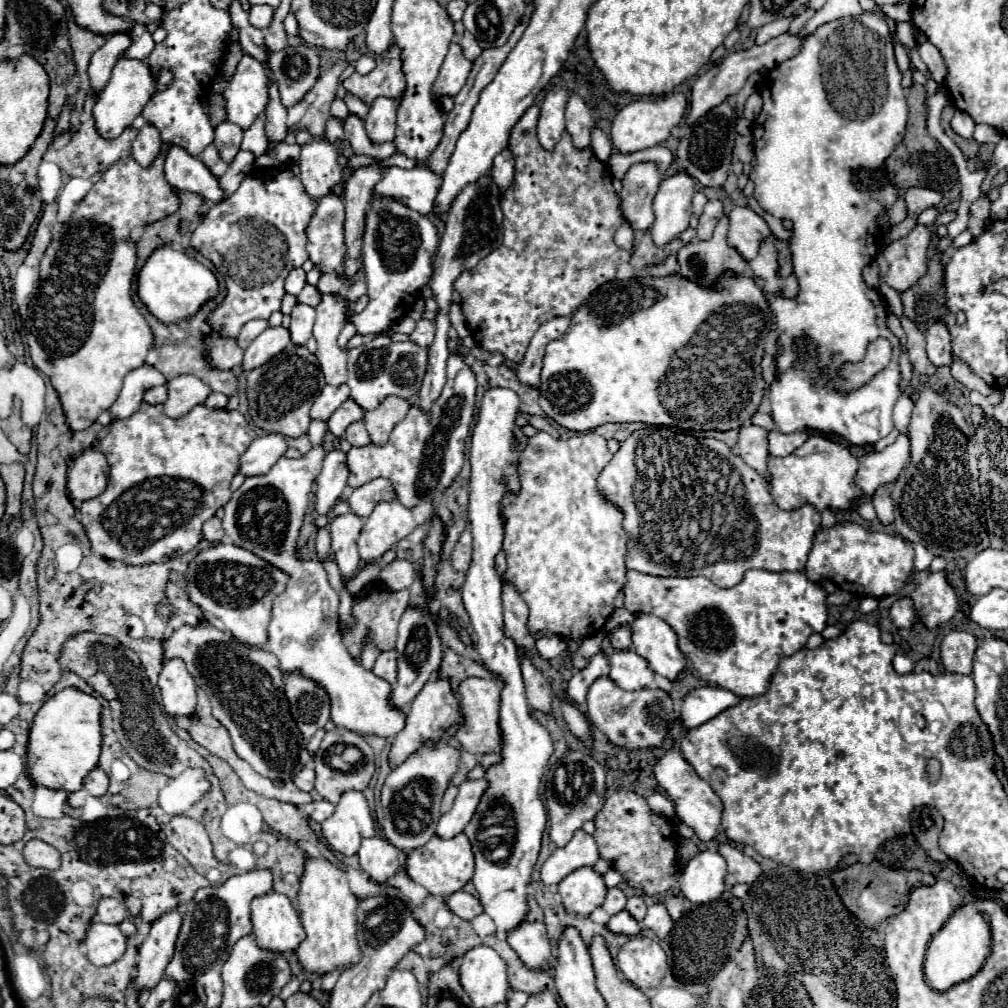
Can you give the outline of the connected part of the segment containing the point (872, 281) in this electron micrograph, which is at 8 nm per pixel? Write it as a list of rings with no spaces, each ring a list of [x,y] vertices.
[[[872,262],[862,270],[862,278],[870,288],[878,288],[878,264]]]

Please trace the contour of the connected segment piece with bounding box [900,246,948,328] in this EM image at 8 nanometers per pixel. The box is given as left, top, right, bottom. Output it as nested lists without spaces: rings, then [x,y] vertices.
[[[934,246],[928,252],[928,270],[916,284],[900,294],[902,314],[916,326],[926,328],[932,322],[944,322],[948,308],[944,306],[944,252]]]

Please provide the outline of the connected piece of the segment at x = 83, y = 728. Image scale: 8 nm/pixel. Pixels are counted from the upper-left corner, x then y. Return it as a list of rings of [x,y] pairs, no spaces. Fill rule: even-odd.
[[[66,688],[48,698],[34,716],[26,746],[26,776],[36,786],[76,792],[84,776],[98,766],[100,756],[100,700],[76,688]]]

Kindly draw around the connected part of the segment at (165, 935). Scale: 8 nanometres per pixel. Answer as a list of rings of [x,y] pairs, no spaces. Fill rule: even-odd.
[[[174,909],[168,914],[162,914],[150,928],[142,948],[138,950],[138,964],[136,964],[136,990],[152,990],[164,976],[164,970],[174,954],[176,936],[180,932],[182,914]]]

